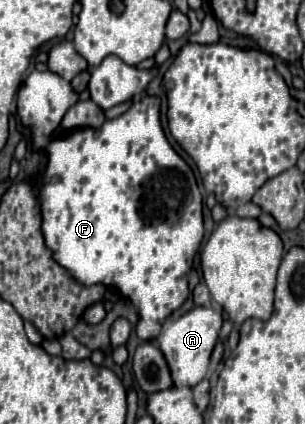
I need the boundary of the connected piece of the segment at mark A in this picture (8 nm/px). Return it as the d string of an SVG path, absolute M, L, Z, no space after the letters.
M195 306L181 318L177 318L171 326L167 326L163 330L163 334L157 338L157 346L165 354L165 360L169 362L169 370L173 374L175 386L193 388L195 384L199 384L205 378L205 372L209 366L209 356L217 342L221 322L223 322L223 318L217 310Z

